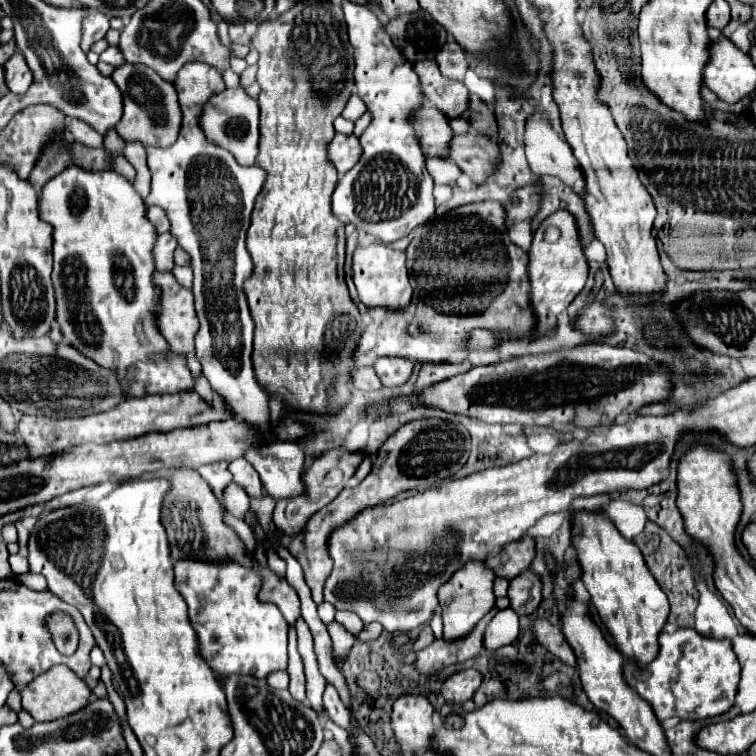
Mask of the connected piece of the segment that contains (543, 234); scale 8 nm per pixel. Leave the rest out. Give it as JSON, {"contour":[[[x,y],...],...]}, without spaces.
{"contour":[[[557,210],[547,216],[533,234],[529,252],[529,278],[531,278],[531,302],[537,314],[539,336],[545,336],[555,328],[557,316],[573,302],[583,290],[589,274],[589,264],[579,242],[575,216],[569,210]]]}

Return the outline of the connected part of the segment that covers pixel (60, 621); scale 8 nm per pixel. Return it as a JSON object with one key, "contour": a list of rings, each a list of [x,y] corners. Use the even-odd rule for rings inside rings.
{"contour":[[[55,612],[47,616],[47,628],[51,632],[51,638],[61,654],[73,654],[77,650],[79,636],[73,618],[65,612]]]}

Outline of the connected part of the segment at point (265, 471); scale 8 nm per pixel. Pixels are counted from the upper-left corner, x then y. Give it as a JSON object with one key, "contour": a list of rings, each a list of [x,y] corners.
{"contour":[[[273,442],[271,446],[249,450],[245,460],[257,470],[267,496],[273,500],[287,500],[305,494],[305,454],[295,442]]]}

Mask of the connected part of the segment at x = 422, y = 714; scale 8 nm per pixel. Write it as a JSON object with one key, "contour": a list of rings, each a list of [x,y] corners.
{"contour":[[[401,696],[393,704],[391,724],[403,752],[429,750],[433,744],[433,706],[425,696]]]}

